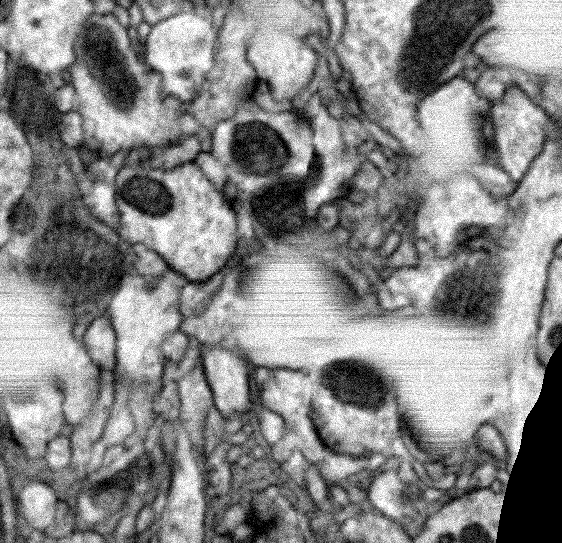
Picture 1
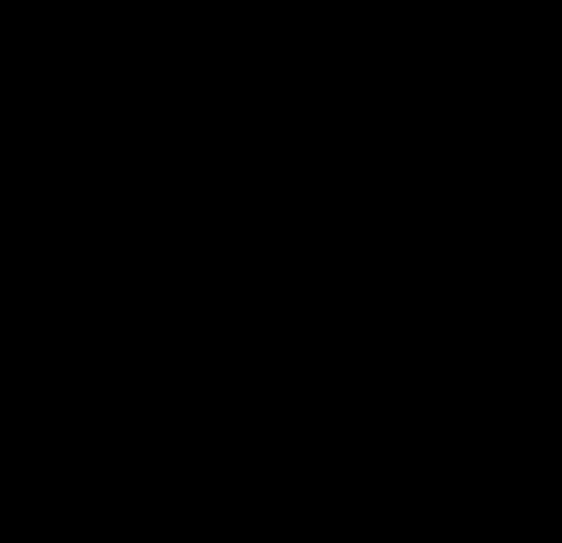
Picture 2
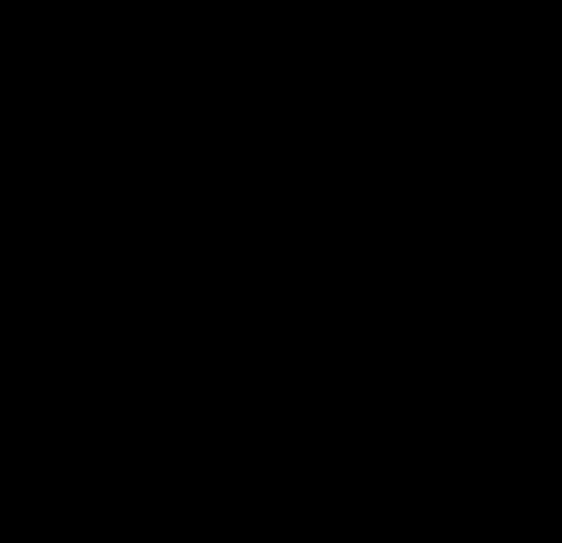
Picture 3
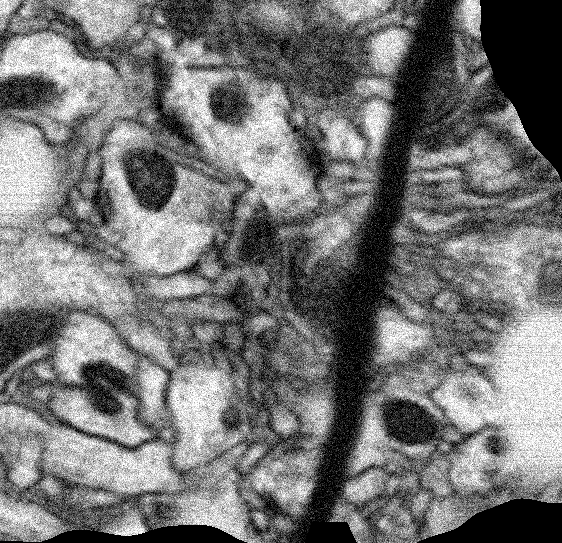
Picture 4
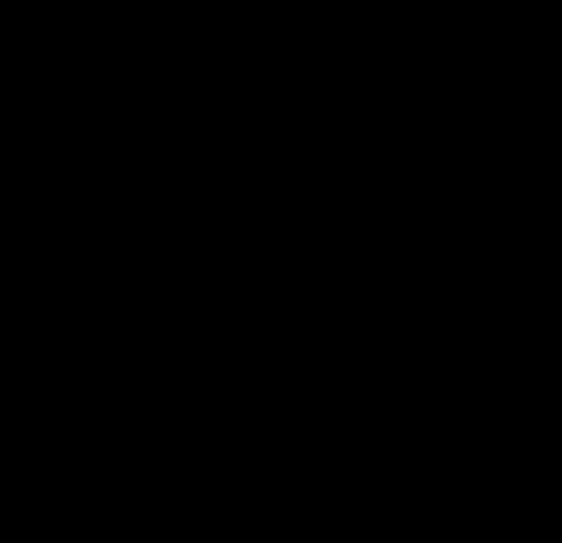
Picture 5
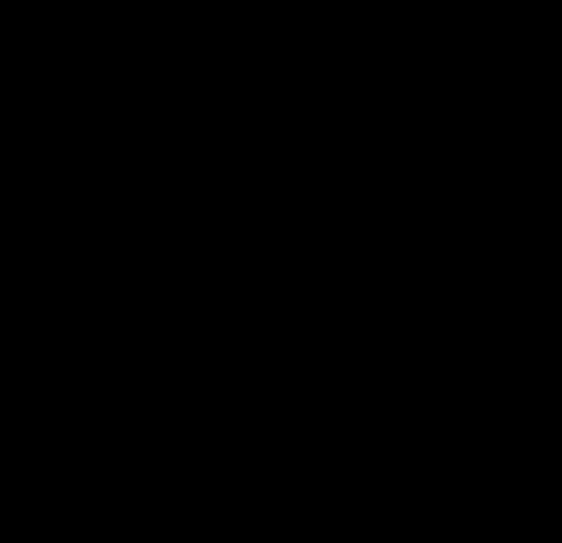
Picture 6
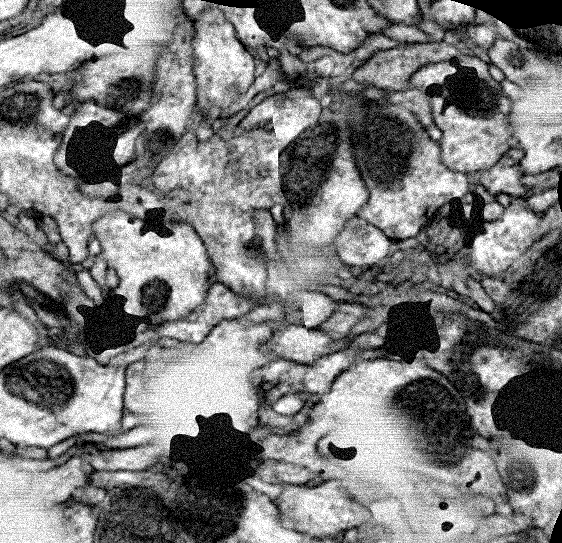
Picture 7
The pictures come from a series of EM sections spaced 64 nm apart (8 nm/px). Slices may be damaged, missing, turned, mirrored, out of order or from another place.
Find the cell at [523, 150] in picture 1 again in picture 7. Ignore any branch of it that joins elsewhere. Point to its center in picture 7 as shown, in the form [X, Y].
[123, 82]

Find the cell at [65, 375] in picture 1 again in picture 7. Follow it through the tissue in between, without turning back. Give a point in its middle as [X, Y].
[325, 509]

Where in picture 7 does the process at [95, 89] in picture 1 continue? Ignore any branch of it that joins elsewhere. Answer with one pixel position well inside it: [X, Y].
[48, 486]

